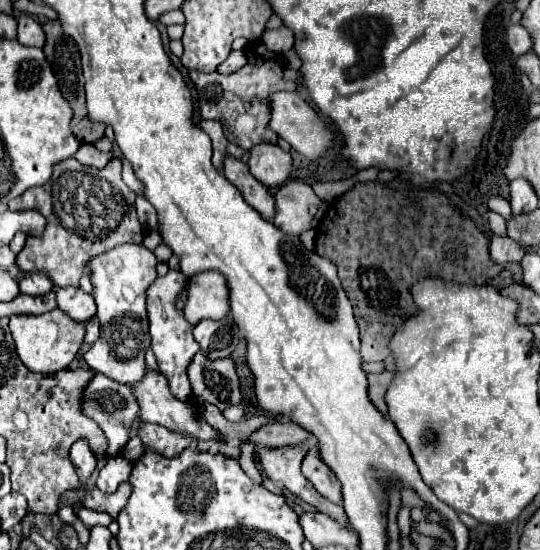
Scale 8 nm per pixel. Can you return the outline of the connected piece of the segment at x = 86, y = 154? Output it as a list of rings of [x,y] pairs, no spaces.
[[[82,144],[80,150],[74,154],[74,158],[78,162],[82,162],[84,166],[92,166],[92,168],[100,170],[114,158],[114,154],[112,152],[98,152],[92,144]]]

